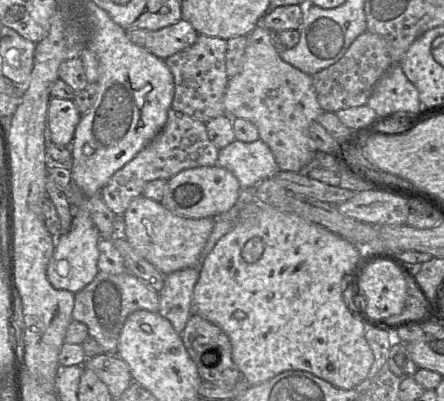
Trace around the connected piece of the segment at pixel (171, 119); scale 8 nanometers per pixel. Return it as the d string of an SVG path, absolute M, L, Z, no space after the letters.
M171 108L163 129L131 161L111 177L101 190L102 198L108 208L115 215L123 216L131 201L134 198L142 196L144 188L149 182L157 179L165 179L169 181L172 177L186 169L215 166L218 162L219 151L220 150L209 139L205 123Z

